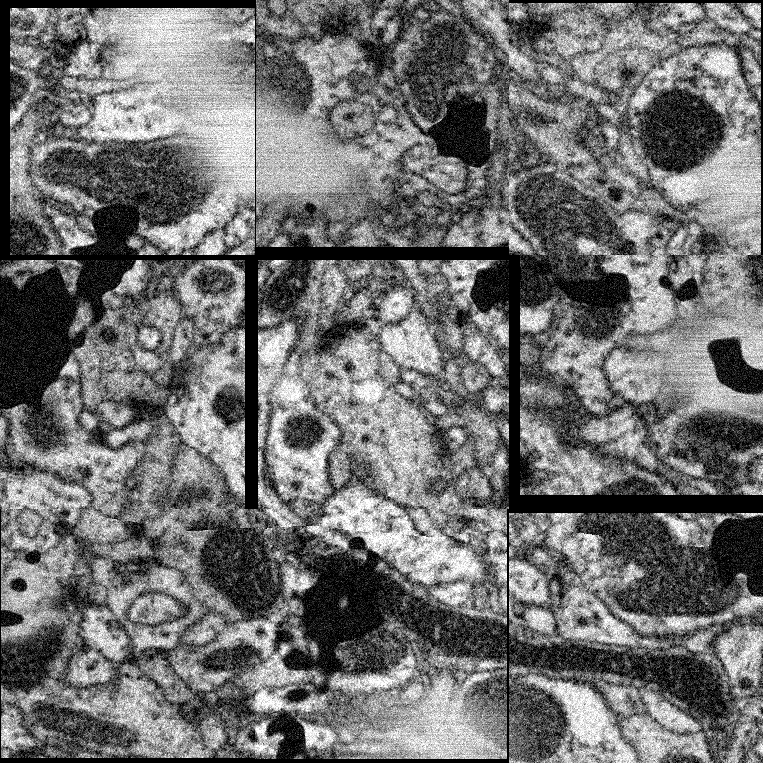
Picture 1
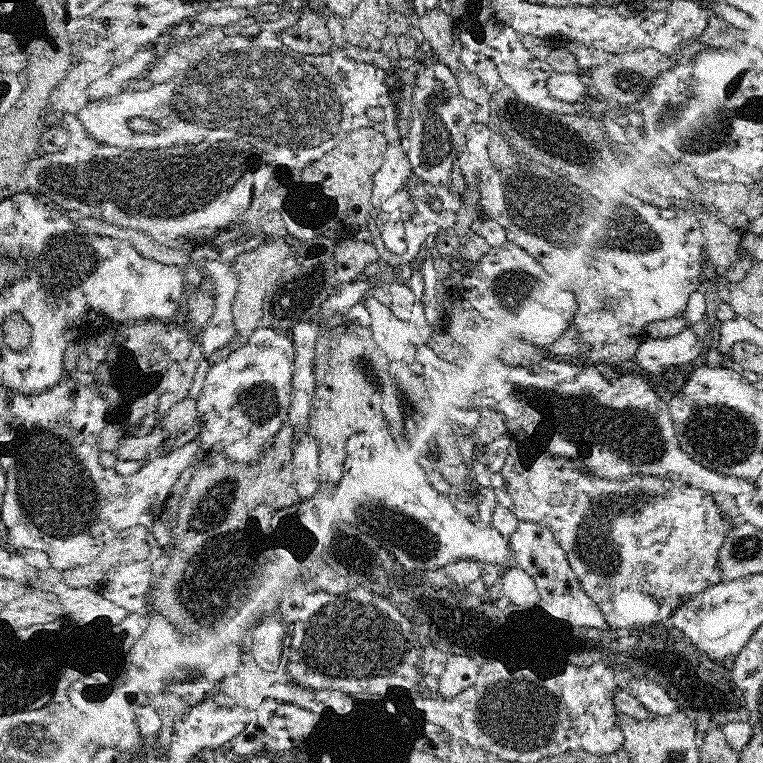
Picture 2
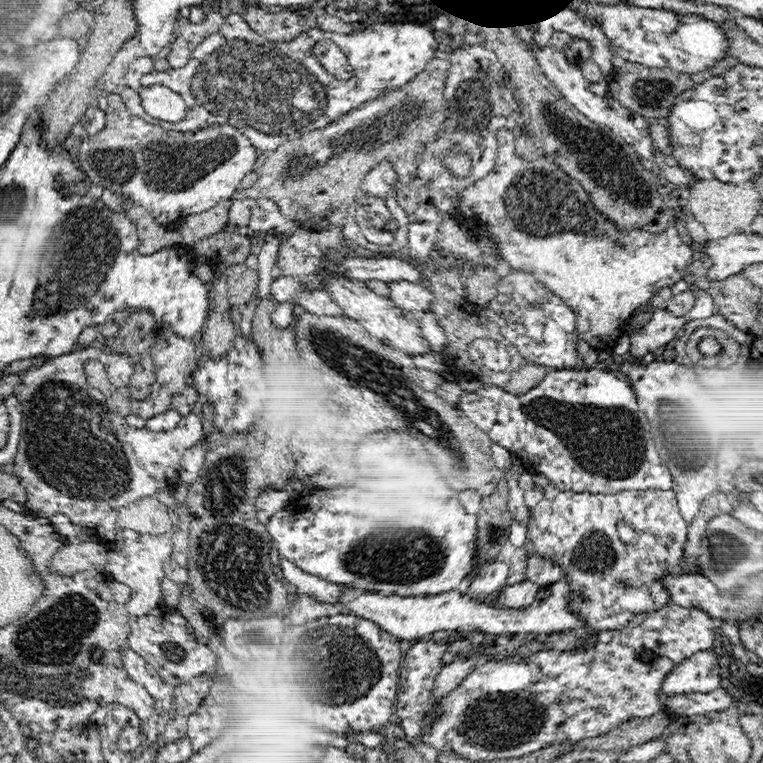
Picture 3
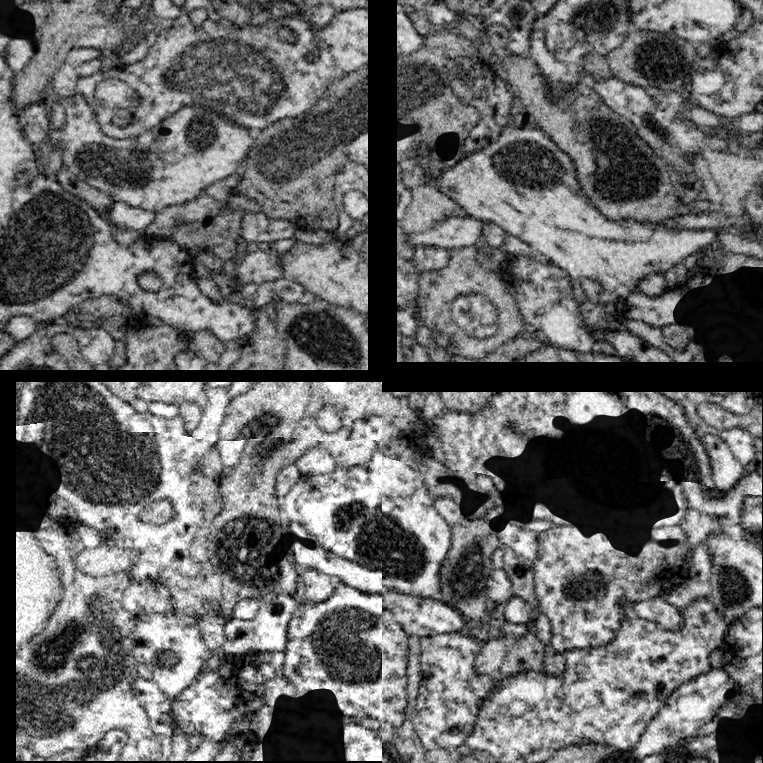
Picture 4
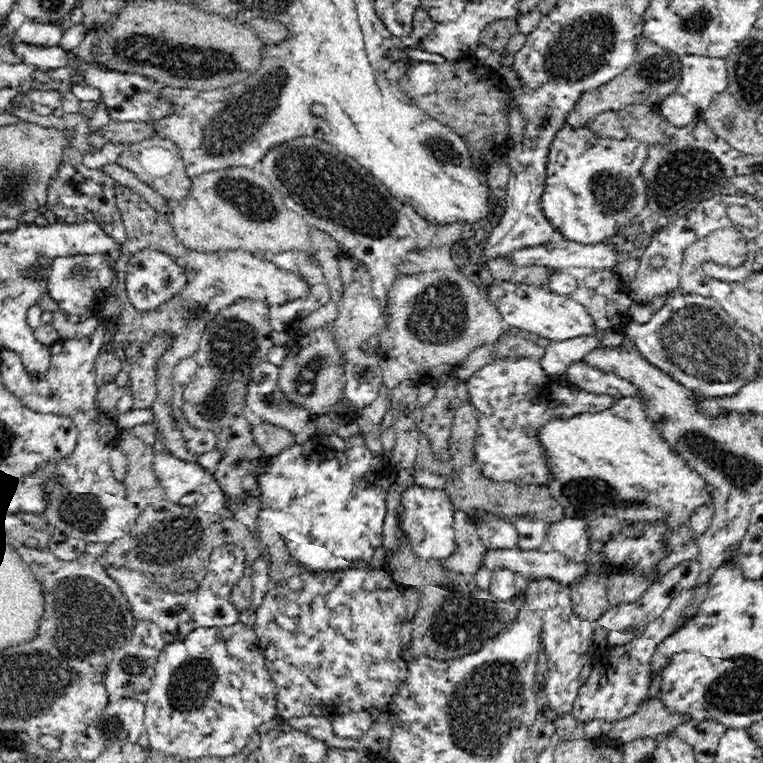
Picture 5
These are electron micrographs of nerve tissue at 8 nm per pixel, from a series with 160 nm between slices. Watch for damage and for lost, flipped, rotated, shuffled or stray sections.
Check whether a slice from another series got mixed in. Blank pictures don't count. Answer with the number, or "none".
none

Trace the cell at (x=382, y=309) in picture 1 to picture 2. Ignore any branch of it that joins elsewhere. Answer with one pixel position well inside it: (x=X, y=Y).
(x=403, y=307)

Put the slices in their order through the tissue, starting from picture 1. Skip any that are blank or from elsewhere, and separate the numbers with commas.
1, 2, 3, 4, 5

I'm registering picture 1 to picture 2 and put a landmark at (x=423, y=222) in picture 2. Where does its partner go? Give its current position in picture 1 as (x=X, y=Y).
(x=422, y=189)

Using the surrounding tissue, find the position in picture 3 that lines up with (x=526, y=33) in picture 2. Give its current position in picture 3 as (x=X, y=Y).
(x=558, y=24)

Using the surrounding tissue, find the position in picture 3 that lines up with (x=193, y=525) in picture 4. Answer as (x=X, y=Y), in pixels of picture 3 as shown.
(x=174, y=534)

